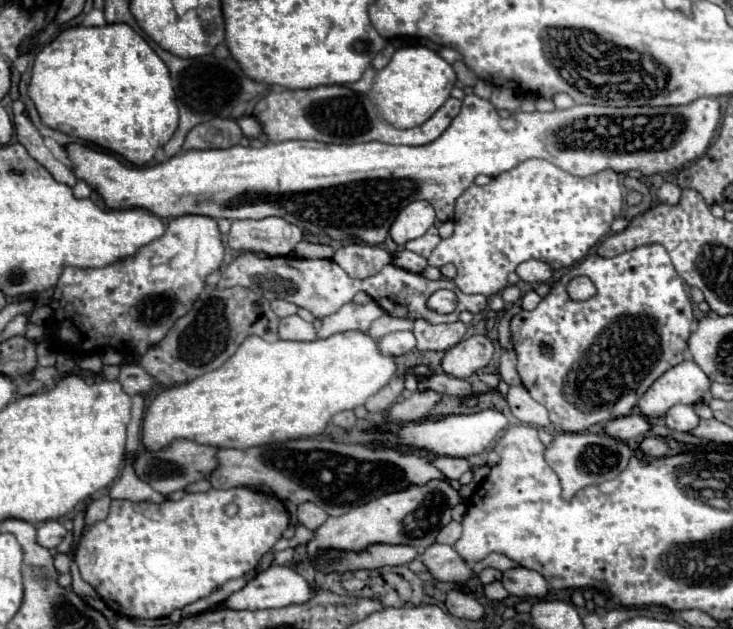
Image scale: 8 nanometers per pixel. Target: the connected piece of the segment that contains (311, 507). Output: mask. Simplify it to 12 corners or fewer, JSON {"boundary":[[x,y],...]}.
{"boundary":[[312,502],[298,506],[298,524],[312,532],[328,514]]}

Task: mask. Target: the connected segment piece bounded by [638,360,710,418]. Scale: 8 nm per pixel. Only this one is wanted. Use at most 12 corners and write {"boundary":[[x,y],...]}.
{"boundary":[[692,360],[664,372],[640,398],[646,418],[692,404],[710,380]]}

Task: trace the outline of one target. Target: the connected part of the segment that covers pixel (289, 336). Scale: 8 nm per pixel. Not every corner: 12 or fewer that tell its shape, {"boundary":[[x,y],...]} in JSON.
{"boundary":[[300,316],[280,320],[280,338],[316,340],[316,330]]}

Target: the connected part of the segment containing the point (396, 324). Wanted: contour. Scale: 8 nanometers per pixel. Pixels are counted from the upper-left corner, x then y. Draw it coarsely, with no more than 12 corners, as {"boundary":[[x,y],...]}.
{"boundary":[[384,314],[372,322],[368,334],[374,340],[412,330],[412,320],[392,318]]}

